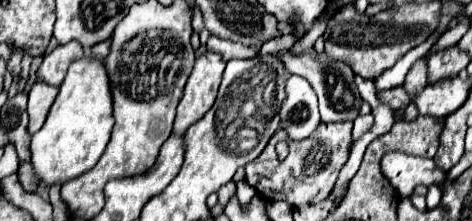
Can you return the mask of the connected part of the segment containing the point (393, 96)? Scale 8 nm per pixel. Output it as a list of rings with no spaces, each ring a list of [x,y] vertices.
[[[389,88],[389,90],[385,90],[385,92],[379,90],[377,96],[381,96],[381,102],[383,102],[383,104],[389,104],[393,110],[407,106],[409,100],[411,100],[403,88]]]

